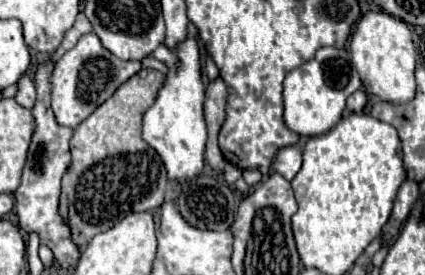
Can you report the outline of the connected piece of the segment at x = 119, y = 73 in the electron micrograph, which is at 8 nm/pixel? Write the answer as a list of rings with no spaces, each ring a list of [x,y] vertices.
[[[93,32],[81,36],[81,40],[65,52],[65,56],[55,64],[49,84],[51,84],[51,108],[59,126],[77,128],[89,114],[95,112],[125,80],[129,80],[135,72],[141,70],[141,62],[125,62],[115,58],[109,50],[103,48],[101,40]]]

